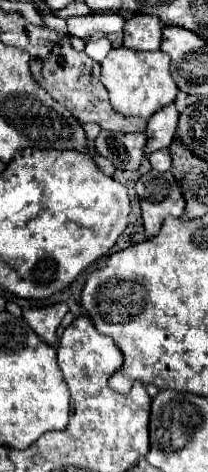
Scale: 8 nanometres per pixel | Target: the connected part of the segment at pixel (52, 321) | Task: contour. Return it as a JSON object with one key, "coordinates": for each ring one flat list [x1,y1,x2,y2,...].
{"coordinates":[[58,303,52,307,30,307,30,309,24,309,24,319,44,343,56,347,58,345,56,331,66,313,68,313,68,307,64,303]]}

